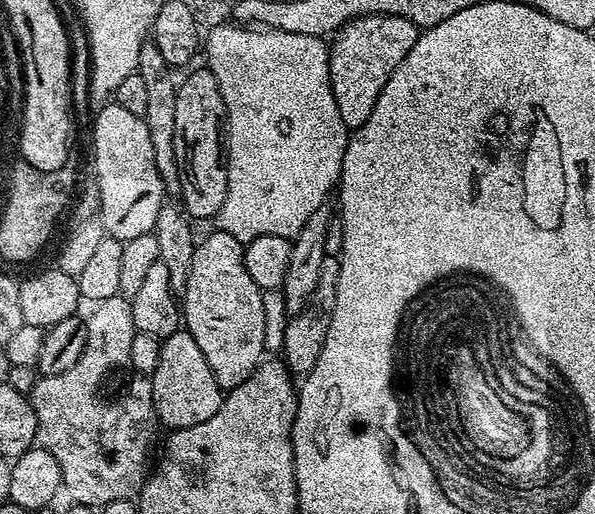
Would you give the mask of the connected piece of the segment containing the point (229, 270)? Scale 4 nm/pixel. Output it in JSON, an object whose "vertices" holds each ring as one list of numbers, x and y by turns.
{"vertices":[[211,230,194,246,186,292,180,297,184,328,196,338,196,346,208,358,216,382,229,390,240,386,264,359,263,289,252,282,244,266,244,245,232,234]]}

